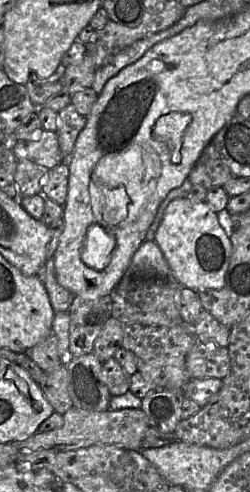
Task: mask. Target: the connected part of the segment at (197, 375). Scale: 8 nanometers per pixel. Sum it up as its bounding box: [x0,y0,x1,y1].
[186,341,230,379]

